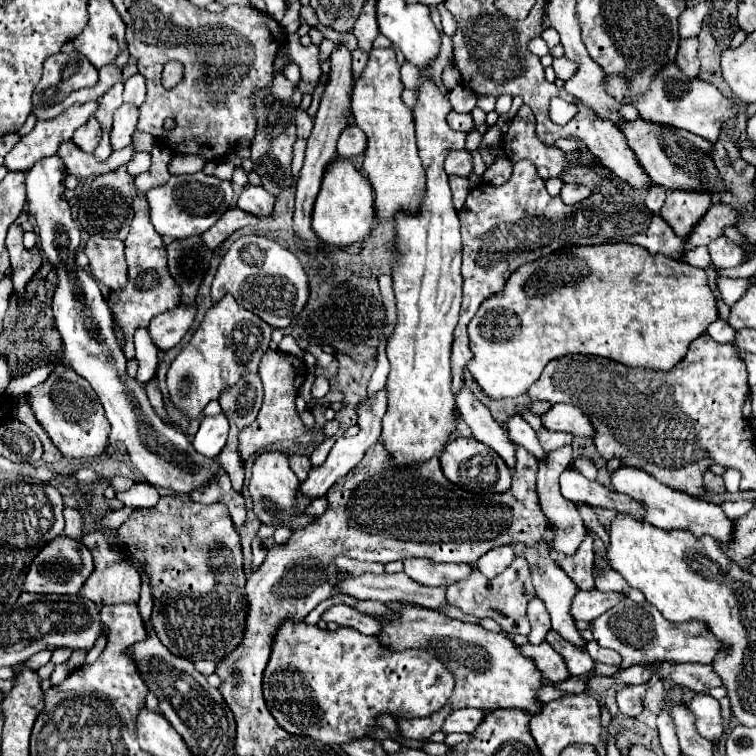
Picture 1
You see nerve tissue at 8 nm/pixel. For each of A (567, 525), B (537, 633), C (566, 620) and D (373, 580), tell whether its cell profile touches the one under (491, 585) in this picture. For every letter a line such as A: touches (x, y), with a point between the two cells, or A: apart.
A: apart
B: touches (527, 615)
C: touches (530, 573)
D: touches (445, 594)

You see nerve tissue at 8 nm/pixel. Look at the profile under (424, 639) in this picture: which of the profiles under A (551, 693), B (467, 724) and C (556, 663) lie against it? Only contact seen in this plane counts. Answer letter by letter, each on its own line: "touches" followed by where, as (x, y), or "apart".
A: touches (536, 696)
B: touches (461, 709)
C: touches (530, 659)

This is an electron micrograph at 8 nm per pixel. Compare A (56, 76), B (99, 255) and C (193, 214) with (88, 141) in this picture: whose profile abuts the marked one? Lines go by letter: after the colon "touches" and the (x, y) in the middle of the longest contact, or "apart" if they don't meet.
A: apart
B: apart
C: apart

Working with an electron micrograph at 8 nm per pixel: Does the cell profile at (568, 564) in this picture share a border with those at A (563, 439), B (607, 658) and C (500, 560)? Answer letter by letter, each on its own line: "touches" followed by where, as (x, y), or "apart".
A: apart
B: apart
C: apart

